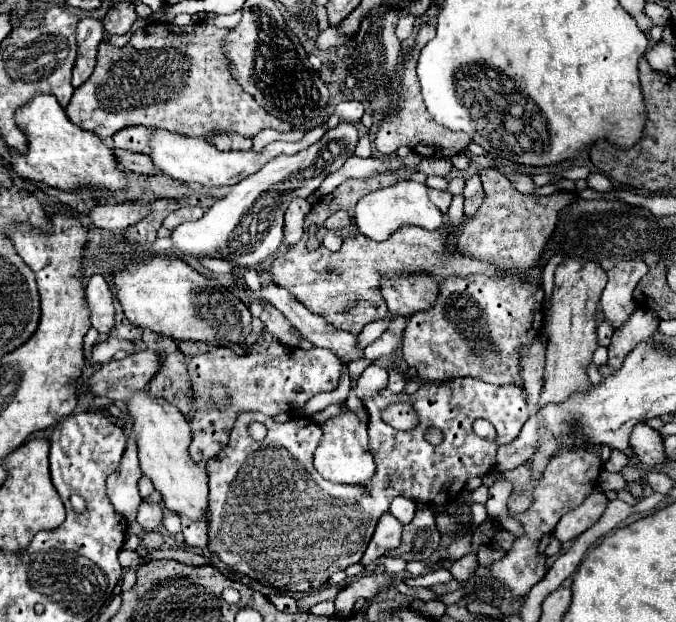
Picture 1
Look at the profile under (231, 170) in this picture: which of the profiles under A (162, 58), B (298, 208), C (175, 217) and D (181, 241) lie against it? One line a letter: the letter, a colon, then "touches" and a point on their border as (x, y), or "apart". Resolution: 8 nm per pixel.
A: touches (179, 132)
B: apart
C: apart
D: touches (280, 154)

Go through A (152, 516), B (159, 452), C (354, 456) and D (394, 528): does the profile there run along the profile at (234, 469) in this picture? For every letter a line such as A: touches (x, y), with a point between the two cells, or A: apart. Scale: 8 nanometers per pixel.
A: apart
B: touches (208, 491)
C: touches (344, 483)
D: touches (372, 536)

